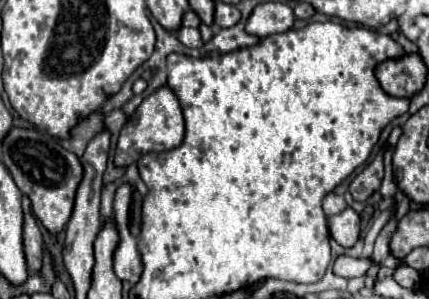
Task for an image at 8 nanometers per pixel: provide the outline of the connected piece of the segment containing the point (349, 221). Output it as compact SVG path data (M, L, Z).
M346 209L334 217L328 219L330 235L342 245L342 247L354 247L360 239L360 217L354 209Z

